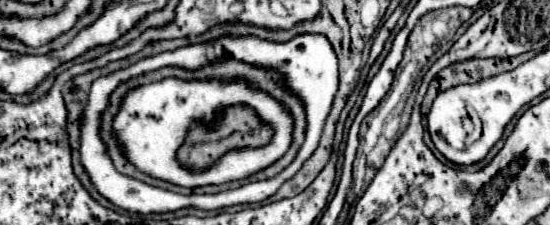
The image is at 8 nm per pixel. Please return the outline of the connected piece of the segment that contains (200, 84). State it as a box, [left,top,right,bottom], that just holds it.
[112,78,294,188]

